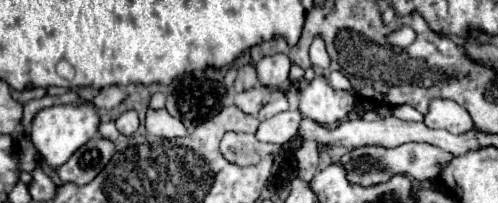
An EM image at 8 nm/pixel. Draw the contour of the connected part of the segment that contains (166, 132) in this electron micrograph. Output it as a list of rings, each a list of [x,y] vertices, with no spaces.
[[[148,110],[146,114],[146,130],[160,138],[186,138],[186,126],[168,114],[168,110]]]

